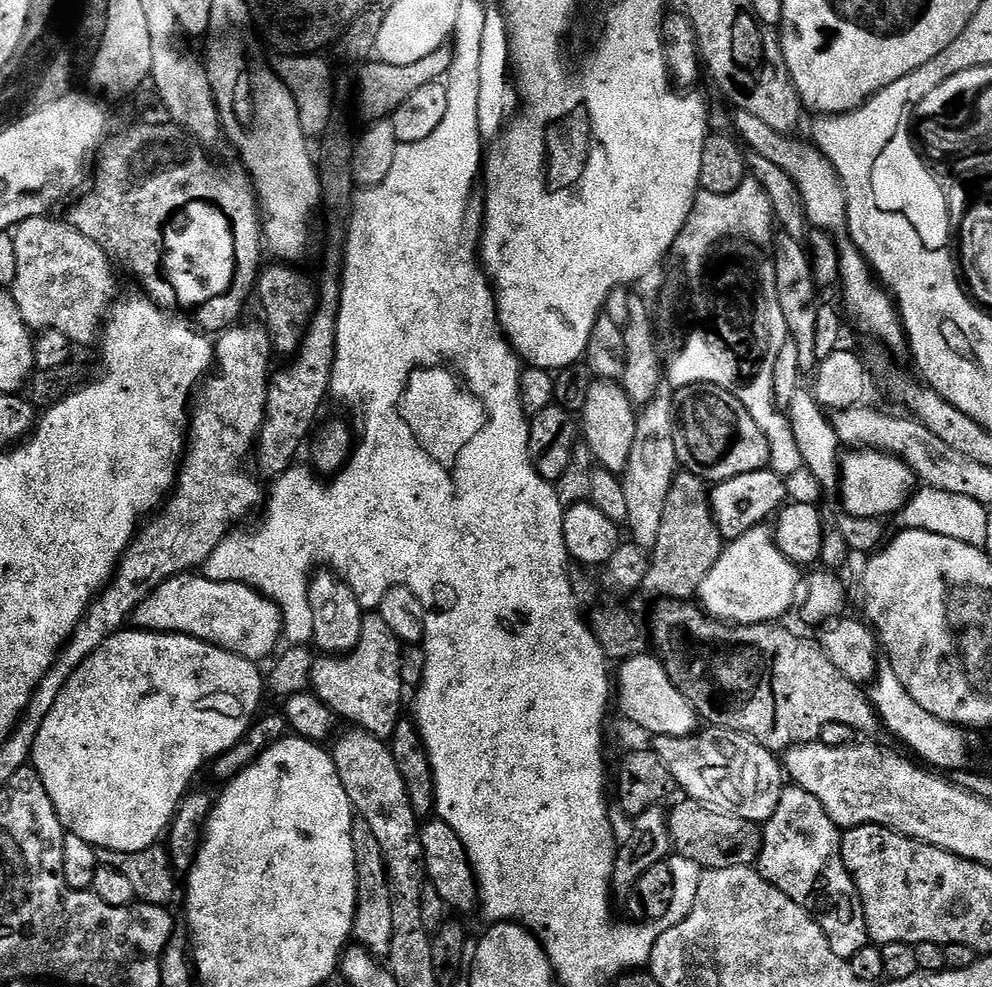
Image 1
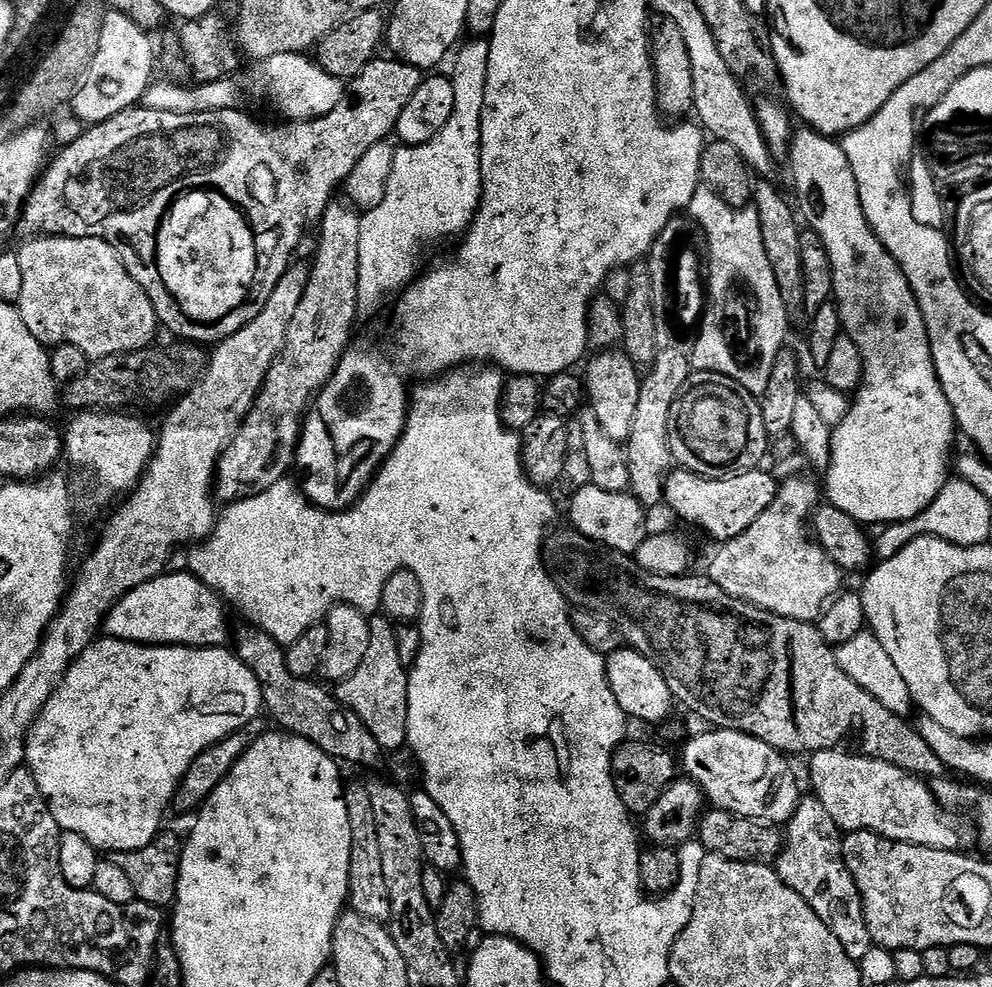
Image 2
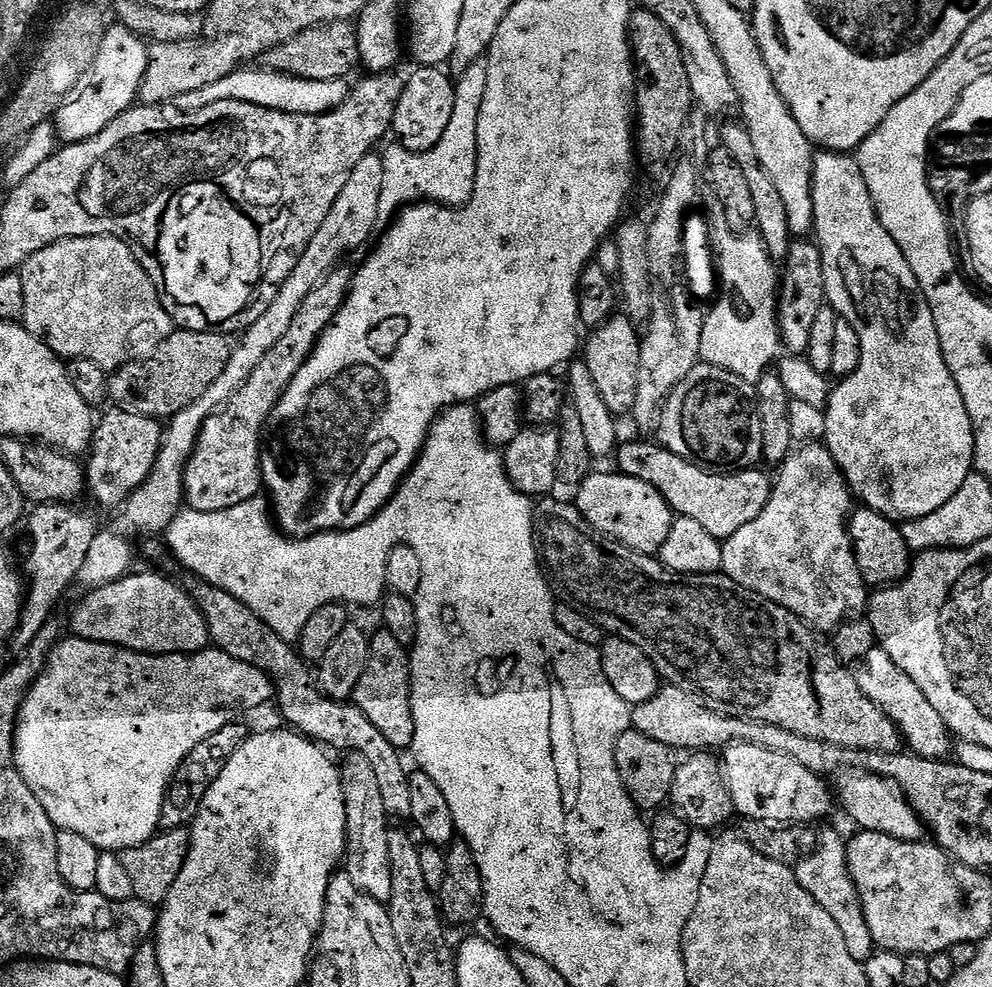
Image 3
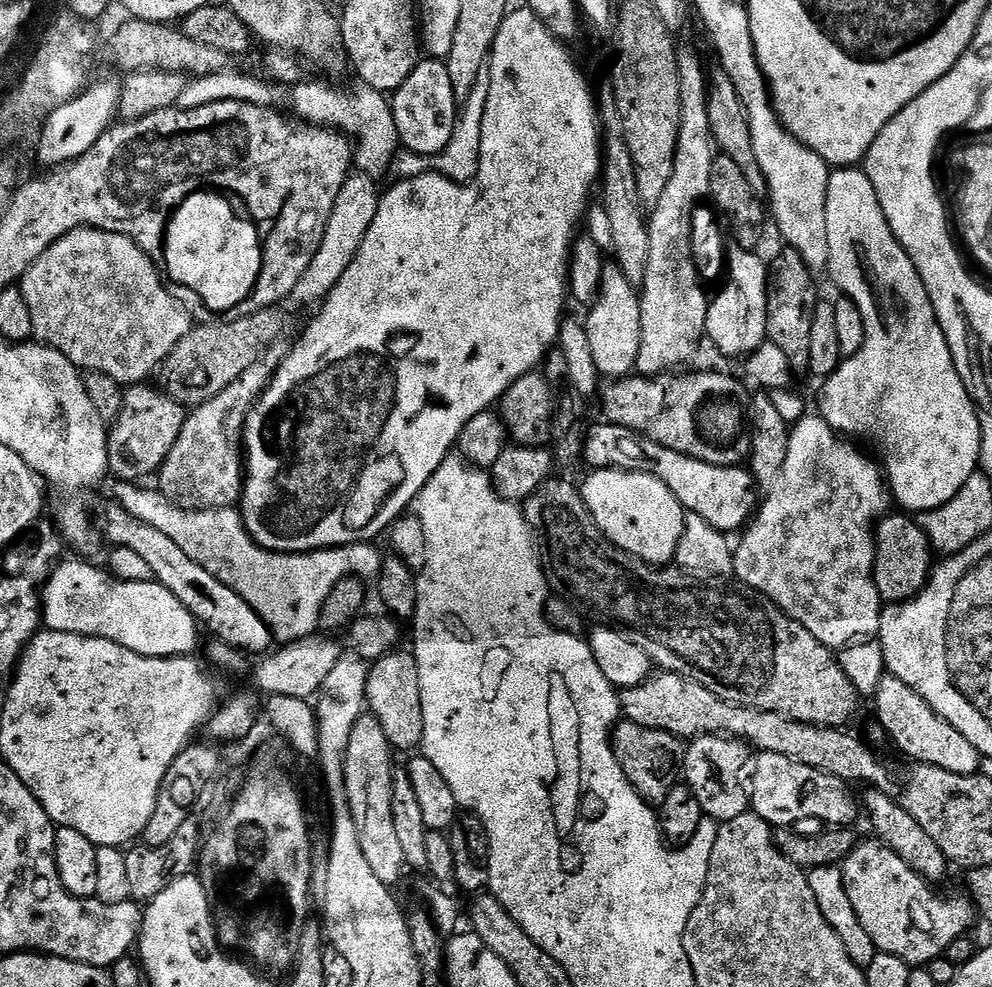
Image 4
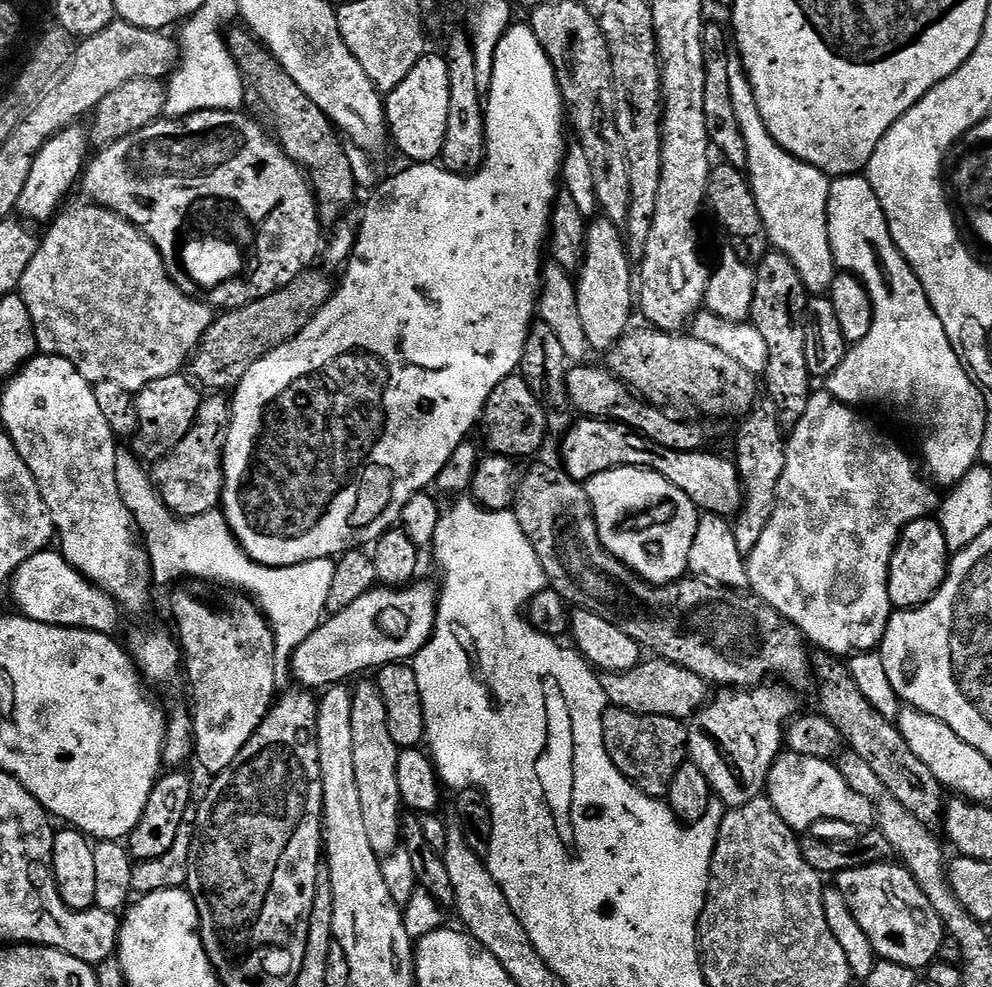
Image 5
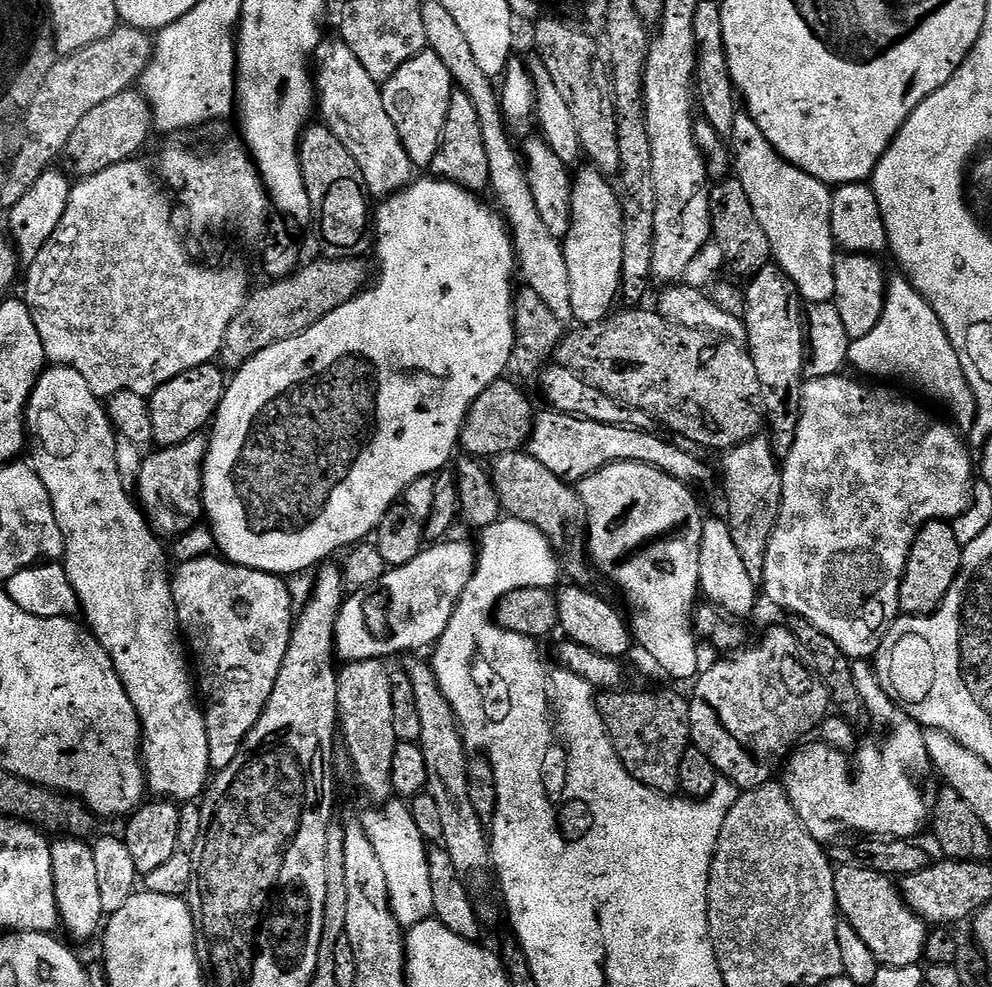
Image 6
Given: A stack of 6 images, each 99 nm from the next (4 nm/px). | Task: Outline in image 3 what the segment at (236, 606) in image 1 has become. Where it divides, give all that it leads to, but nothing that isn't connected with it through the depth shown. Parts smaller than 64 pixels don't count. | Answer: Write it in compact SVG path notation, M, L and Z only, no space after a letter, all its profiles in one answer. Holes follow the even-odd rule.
M138 572L126 575L113 584L87 591L72 612L71 635L80 636L83 640L113 644L135 652L153 654L171 654L173 652L191 654L203 652L205 648L209 647L206 618L200 613L200 607L193 602L187 591L181 585L179 588L174 581L167 580L166 577L159 576L156 572Z

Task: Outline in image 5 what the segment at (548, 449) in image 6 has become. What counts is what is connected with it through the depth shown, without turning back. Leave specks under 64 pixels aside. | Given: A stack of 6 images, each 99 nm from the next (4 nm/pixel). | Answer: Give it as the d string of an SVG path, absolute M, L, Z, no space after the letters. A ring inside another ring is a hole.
M580 418L562 438L564 444L563 471L570 478L587 482L598 474L611 468L648 468L666 477L686 498L695 502L701 513L725 518L735 517L744 503L744 483L735 463L724 456L715 456L709 450L698 452L679 452L666 446L658 446L634 428L618 424L611 419L594 420Z

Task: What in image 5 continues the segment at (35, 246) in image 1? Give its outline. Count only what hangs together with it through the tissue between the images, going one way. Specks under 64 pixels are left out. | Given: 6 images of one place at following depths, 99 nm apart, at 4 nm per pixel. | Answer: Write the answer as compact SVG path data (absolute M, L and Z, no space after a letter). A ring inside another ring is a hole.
M91 202L83 203L76 204L73 208L65 207L47 225L48 233L43 233L40 248L34 254L30 266L26 266L26 274L22 274L18 294L26 302L26 310L30 310L30 318L34 322L36 346L43 355L66 358L66 362L70 362L78 370L78 374L82 374L82 378L86 378L94 386L102 382L115 382L117 386L122 386L126 391L135 394L150 386L150 382L158 378L177 375L183 369L180 367L183 364L185 367L189 363L190 357L200 346L200 339L212 325L214 312L208 305L200 303L197 297L186 295L174 283L158 250L130 221L122 219L117 212L112 212L109 208L101 208L100 205Z

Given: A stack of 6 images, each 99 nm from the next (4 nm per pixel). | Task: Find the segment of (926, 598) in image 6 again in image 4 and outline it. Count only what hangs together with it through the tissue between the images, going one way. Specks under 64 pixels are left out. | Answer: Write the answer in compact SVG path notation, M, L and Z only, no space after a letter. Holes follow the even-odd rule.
M889 514L883 517L874 529L876 561L872 573L881 601L888 606L916 599L916 595L928 585L934 567L934 549L923 529L911 515L899 515Z

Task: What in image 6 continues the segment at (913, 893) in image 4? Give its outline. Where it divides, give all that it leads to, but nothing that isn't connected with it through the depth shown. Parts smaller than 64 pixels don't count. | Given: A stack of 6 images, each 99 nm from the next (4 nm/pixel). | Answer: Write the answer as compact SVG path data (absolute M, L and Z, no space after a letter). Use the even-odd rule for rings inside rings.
M842 864L834 874L836 906L843 923L854 926L858 938L870 946L880 965L910 966L924 960L929 925L906 906L897 881L874 870L858 870L858 866Z

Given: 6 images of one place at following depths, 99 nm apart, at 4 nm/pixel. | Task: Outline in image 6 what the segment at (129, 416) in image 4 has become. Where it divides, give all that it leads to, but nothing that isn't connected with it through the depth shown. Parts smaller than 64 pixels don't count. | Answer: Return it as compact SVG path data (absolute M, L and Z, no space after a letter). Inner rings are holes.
M216 362L203 364L200 368L184 372L178 378L166 382L157 392L152 393L148 401L150 422L154 422L153 441L160 448L173 448L175 444L203 433L220 409L225 387L225 369Z

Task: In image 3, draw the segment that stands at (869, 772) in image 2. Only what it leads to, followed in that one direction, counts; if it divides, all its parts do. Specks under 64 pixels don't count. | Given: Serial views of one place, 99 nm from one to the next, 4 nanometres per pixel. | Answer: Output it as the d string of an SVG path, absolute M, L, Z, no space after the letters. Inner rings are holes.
M849 771L841 775L840 792L838 788L838 804L857 825L857 829L866 832L881 832L899 840L923 841L926 836L924 823L920 815L910 806L907 796L892 780L875 776L869 772Z

